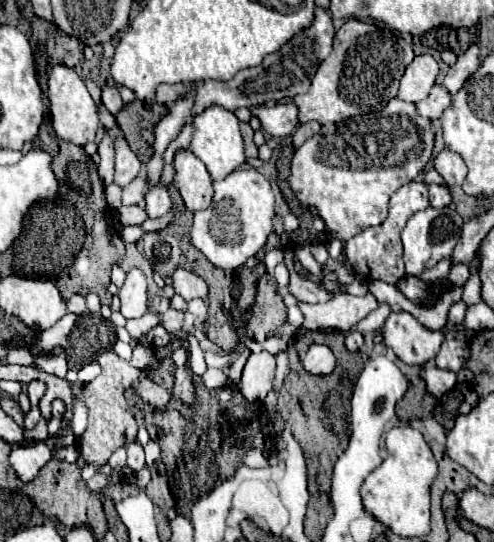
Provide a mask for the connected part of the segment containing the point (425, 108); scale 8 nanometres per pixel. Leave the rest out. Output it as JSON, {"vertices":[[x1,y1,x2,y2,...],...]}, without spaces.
{"vertices":[[435,85,431,89,431,93,427,95,427,99,417,103,417,113,427,119,439,119,441,113,445,111,445,107,449,107,449,103,451,103,449,91,445,91,445,87,441,87,441,85]]}

